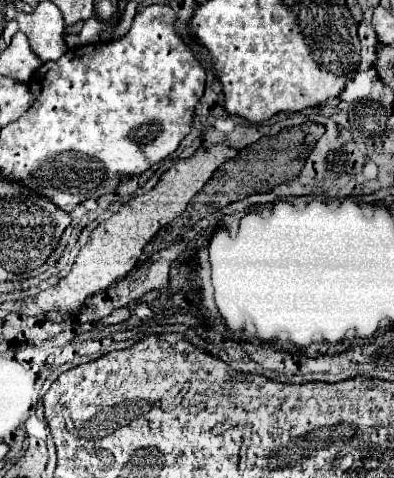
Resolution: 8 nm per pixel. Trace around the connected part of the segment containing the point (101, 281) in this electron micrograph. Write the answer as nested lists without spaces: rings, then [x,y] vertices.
[[[212,146],[212,148],[198,148],[190,158],[178,160],[178,164],[174,164],[170,170],[162,174],[162,178],[150,192],[142,196],[134,196],[130,202],[122,204],[120,210],[114,212],[106,222],[98,224],[90,232],[90,240],[80,248],[68,276],[62,278],[54,288],[48,288],[32,298],[34,300],[34,306],[30,306],[32,314],[42,314],[50,310],[76,312],[86,298],[94,296],[100,290],[110,288],[114,282],[124,278],[136,266],[144,244],[152,240],[152,236],[162,226],[178,218],[186,210],[186,204],[190,202],[190,198],[198,194],[200,188],[208,182],[212,172],[222,162],[234,156],[236,156],[234,148]]]

